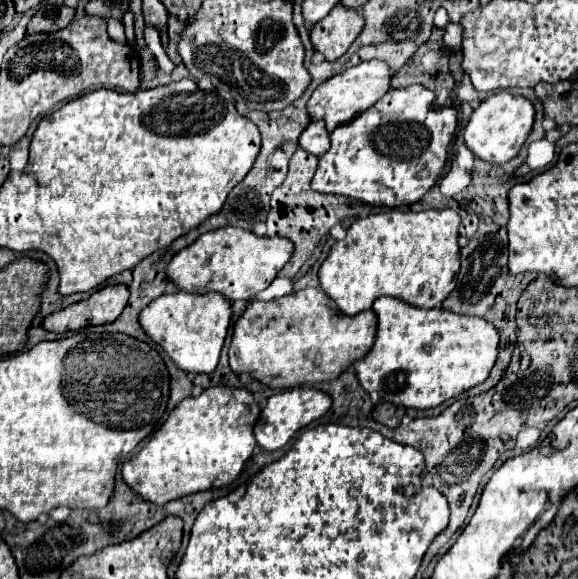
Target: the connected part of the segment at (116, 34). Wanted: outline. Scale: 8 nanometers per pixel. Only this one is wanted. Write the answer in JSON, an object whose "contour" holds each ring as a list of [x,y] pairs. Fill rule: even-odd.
{"contour":[[[110,18],[110,20],[107,22],[107,31],[112,39],[123,44],[126,43],[125,30],[122,23]]]}

